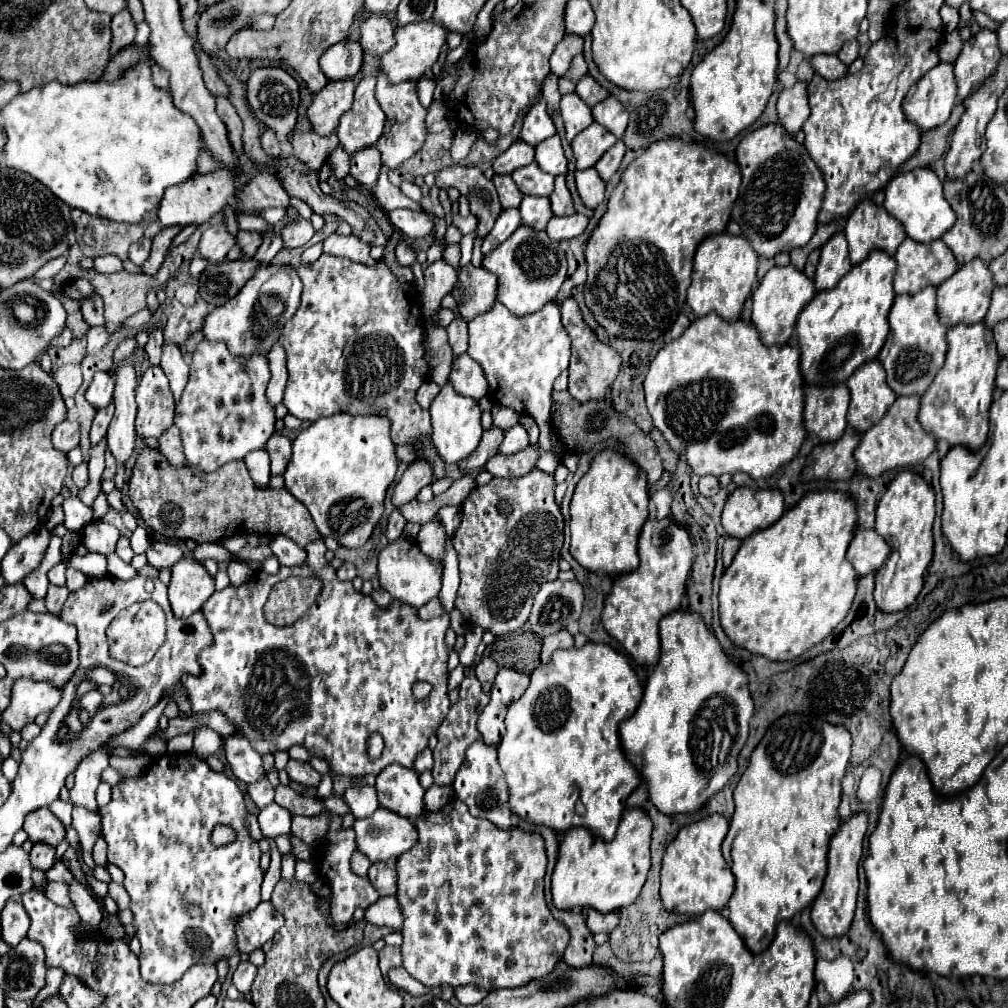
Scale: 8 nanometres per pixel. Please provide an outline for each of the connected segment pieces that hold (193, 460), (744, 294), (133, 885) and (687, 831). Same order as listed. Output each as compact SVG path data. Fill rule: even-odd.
M200 342L190 364L190 380L184 388L182 398L176 402L174 424L182 432L184 452L190 466L200 466L204 472L218 470L224 462L242 460L248 452L264 448L268 438L274 434L274 408L266 400L266 386L270 380L268 358L256 354L248 360L248 372L242 370L242 358L232 358L224 342Z
M728 232L708 236L696 250L694 256L694 274L688 288L688 304L696 316L706 316L708 312L718 312L726 322L736 322L744 308L746 298L750 296L756 282L758 256L748 246L744 236L732 236Z
M194 752L176 754L176 758L170 756L170 754L164 754L164 756L154 758L150 762L150 766L140 776L130 778L130 780L122 780L116 786L112 786L112 800L104 808L100 808L100 812L102 812L102 836L108 842L108 862L114 862L116 866L122 868L122 872L124 872L124 888L130 894L130 910L134 914L134 928L136 928L136 936L142 942L142 952L140 952L142 978L146 982L152 982L152 984L174 982L190 966L194 966L198 962L200 964L216 964L220 958L230 958L236 952L236 918L242 918L246 912L250 912L252 908L256 908L262 902L260 888L262 888L262 880L264 880L264 872L262 872L262 866L260 866L260 854L262 852L258 848L258 842L250 836L248 826L246 826L248 810L246 810L246 804L244 804L244 792L242 792L240 784L236 780L232 780L226 772L216 772L202 756L198 756ZM218 824L230 826L238 834L238 838L234 842L230 842L230 844L214 846L210 842L210 836L212 836L212 830ZM188 902L198 904L204 910L204 916L192 916L190 918L188 912L186 912Z
M712 814L700 822L684 826L676 840L666 848L662 860L660 898L670 912L700 916L706 910L722 912L734 892L734 874L722 856L722 840L728 832L728 820Z

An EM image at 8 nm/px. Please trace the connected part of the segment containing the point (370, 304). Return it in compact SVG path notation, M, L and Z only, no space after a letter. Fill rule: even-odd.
M322 254L310 266L300 262L296 272L304 284L302 304L280 336L288 368L282 404L288 412L308 422L340 412L382 414L392 422L390 436L394 444L412 444L416 434L430 434L430 414L416 402L416 390L428 378L420 292L402 284L386 266L366 266L330 254Z

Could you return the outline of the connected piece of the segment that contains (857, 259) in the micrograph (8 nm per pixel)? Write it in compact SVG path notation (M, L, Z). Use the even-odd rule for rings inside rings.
M864 200L856 206L844 224L844 236L848 240L852 266L860 264L872 250L894 256L906 238L900 222L872 200Z

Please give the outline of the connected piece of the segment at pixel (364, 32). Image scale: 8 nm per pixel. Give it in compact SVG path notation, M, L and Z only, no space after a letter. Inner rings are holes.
M370 16L360 28L360 44L364 52L380 58L386 54L394 44L394 30L392 20L388 16Z

